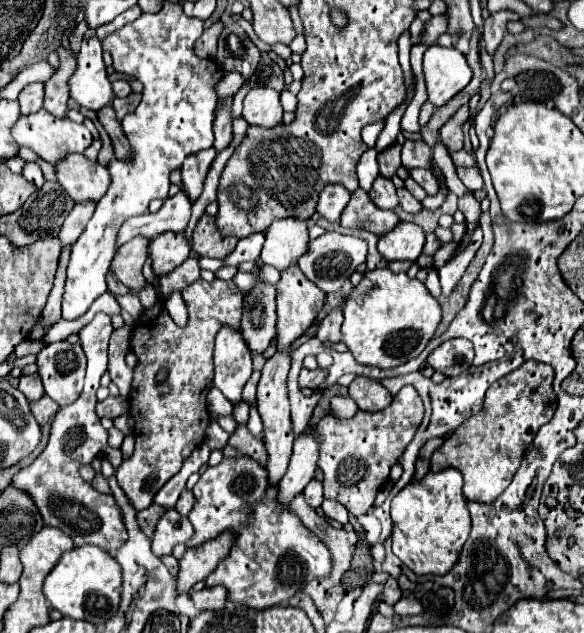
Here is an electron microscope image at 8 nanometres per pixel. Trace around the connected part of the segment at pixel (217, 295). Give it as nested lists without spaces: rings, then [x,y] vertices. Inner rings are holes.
[[[197,280],[181,294],[189,310],[185,328],[179,328],[171,320],[163,304],[155,304],[135,322],[131,338],[131,352],[137,356],[129,410],[135,420],[135,452],[123,460],[115,476],[137,512],[153,502],[159,488],[175,476],[191,452],[203,444],[205,430],[211,422],[205,398],[213,386],[213,336],[223,322],[239,324],[241,320],[243,294],[233,282]],[[159,368],[169,370],[165,384],[155,382]]]

